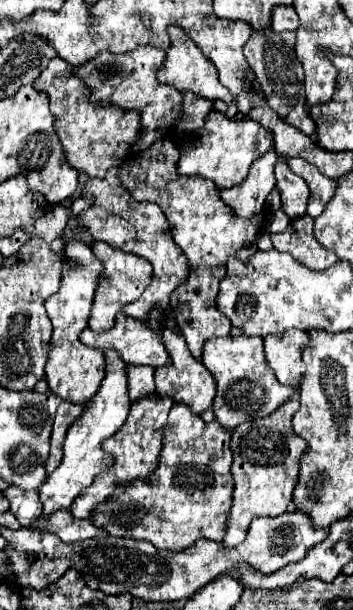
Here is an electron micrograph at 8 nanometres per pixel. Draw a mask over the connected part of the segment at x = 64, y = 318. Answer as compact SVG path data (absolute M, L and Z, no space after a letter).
M70 240L64 248L64 256L70 258L76 266L72 266L64 276L58 294L52 294L46 300L46 312L52 320L52 340L46 362L46 382L48 388L62 400L72 404L90 402L98 392L100 382L104 380L104 354L84 346L78 336L88 326L90 306L94 298L94 290L98 284L98 274L102 272L102 262L92 254L92 250L80 240Z

